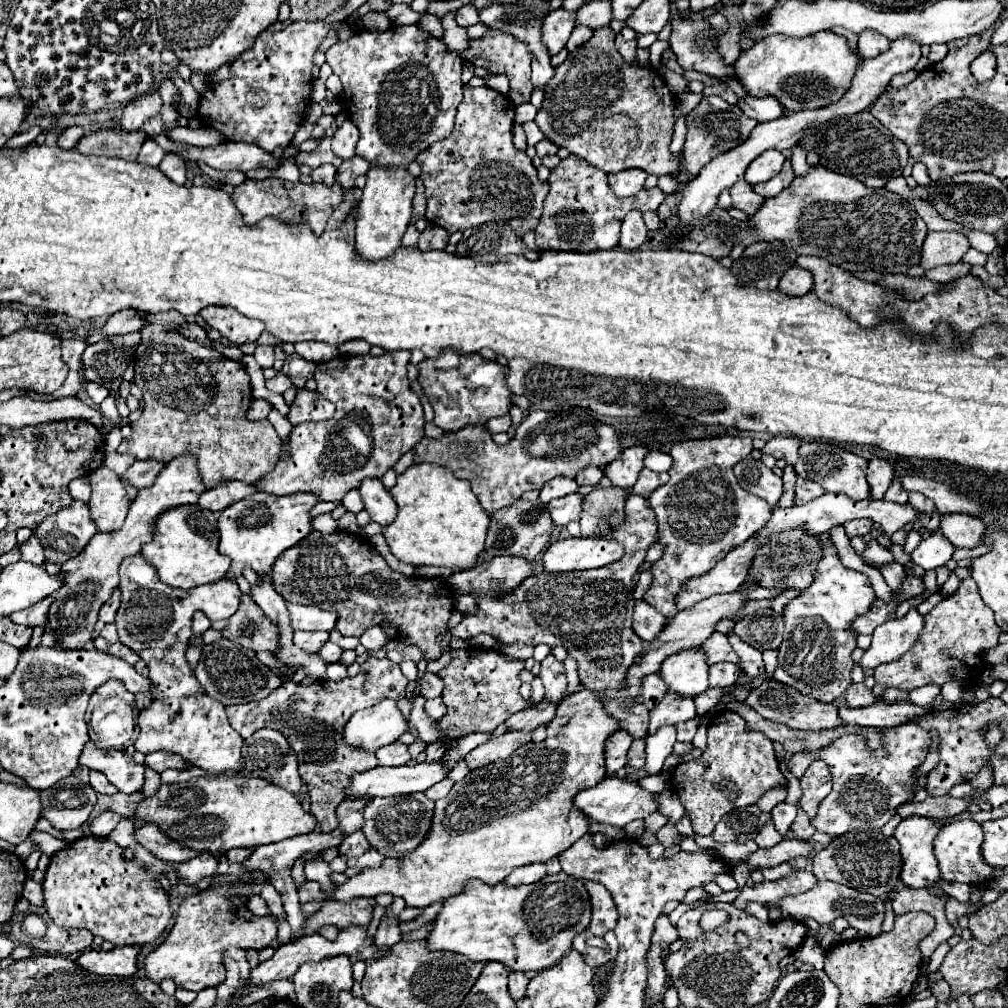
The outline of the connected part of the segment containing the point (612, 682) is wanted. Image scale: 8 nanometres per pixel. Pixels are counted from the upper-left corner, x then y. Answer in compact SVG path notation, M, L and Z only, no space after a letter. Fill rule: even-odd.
M631 493L629 495L631 501L627 501L627 521L613 533L609 533L611 539L623 543L625 557L619 559L615 565L607 565L601 569L589 569L589 571L571 571L567 575L561 575L557 579L555 591L557 593L543 593L543 573L537 573L529 579L525 579L521 583L519 589L515 589L511 595L505 595L503 599L489 599L489 597L475 597L479 611L477 615L469 615L465 617L455 629L451 629L451 633L455 637L461 639L473 639L479 633L487 633L493 635L495 639L511 645L511 643L527 643L527 645L539 645L545 643L549 647L557 647L557 645L565 645L571 657L577 659L579 663L579 679L587 689L593 689L605 703L607 711L619 719L621 727L627 729L633 739L643 739L647 737L649 731L649 709L645 705L633 703L629 709L619 707L619 701L623 699L623 677L627 673L627 669L631 667L631 663L639 657L639 653L643 651L641 639L635 635L631 621L633 621L633 607L635 607L635 599L633 599L633 577L639 569L639 565L645 561L647 549L657 543L657 521L655 521L655 513L651 511L647 499Z

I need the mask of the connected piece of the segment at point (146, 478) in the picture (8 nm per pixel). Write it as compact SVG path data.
M147 459L147 461L137 461L133 467L129 467L129 471L121 477L125 483L131 483L137 489L149 487L153 483L153 479L159 475L159 471L165 467L165 463L157 461L157 459Z

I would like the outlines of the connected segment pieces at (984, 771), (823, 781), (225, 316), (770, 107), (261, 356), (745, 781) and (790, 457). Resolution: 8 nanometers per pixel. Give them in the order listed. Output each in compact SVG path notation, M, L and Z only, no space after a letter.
M985 766L971 780L971 785L976 789L977 794L981 794L993 786L993 775L990 766Z
M823 761L811 763L811 767L805 771L805 775L801 779L801 789L803 789L801 809L809 817L817 815L817 807L821 805L821 799L825 799L825 795L829 795L831 787L833 787L833 783L831 783L829 767Z
M211 305L211 307L205 307L201 315L209 327L217 329L233 345L253 343L265 331L265 325L259 319L247 319L241 313L237 313L233 307L213 307Z
M745 95L743 99L737 101L737 107L751 119L755 121L771 121L771 119L779 119L783 117L783 107L777 99L773 97L753 97L753 95Z
M257 345L257 349L255 349L253 355L255 355L255 361L261 367L273 367L273 361L275 361L273 345Z
M735 711L719 713L709 723L705 753L695 761L681 763L673 773L673 791L689 813L695 835L711 835L725 813L757 803L767 791L787 785L789 781L779 771L773 743L763 733L745 731L745 721Z
M773 437L761 449L761 453L769 453L777 460L782 459L787 464L795 465L799 457L801 443L803 443L803 439L799 439L799 437Z

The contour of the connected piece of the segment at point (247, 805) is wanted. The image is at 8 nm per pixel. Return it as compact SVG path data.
M245 775L197 777L197 779L183 781L183 783L161 785L153 797L143 799L135 819L145 819L147 823L149 821L159 823L163 833L167 833L173 841L187 845L191 849L221 851L221 853L225 853L233 847L259 847L259 845L267 845L267 843L277 843L281 839L311 833L317 827L315 815L303 811L299 799L293 793L285 791L281 785L269 783L267 779L253 777L253 775L247 775L247 777Z

